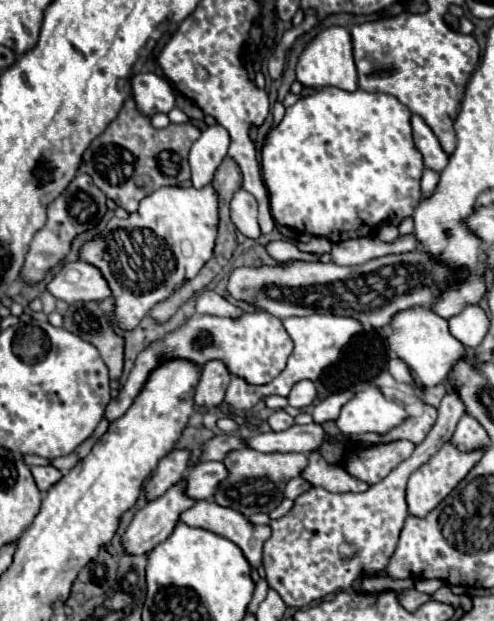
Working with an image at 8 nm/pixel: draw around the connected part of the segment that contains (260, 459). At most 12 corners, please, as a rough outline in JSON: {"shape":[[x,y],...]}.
{"shape":[[233,450],[213,500],[269,514],[307,456]]}

